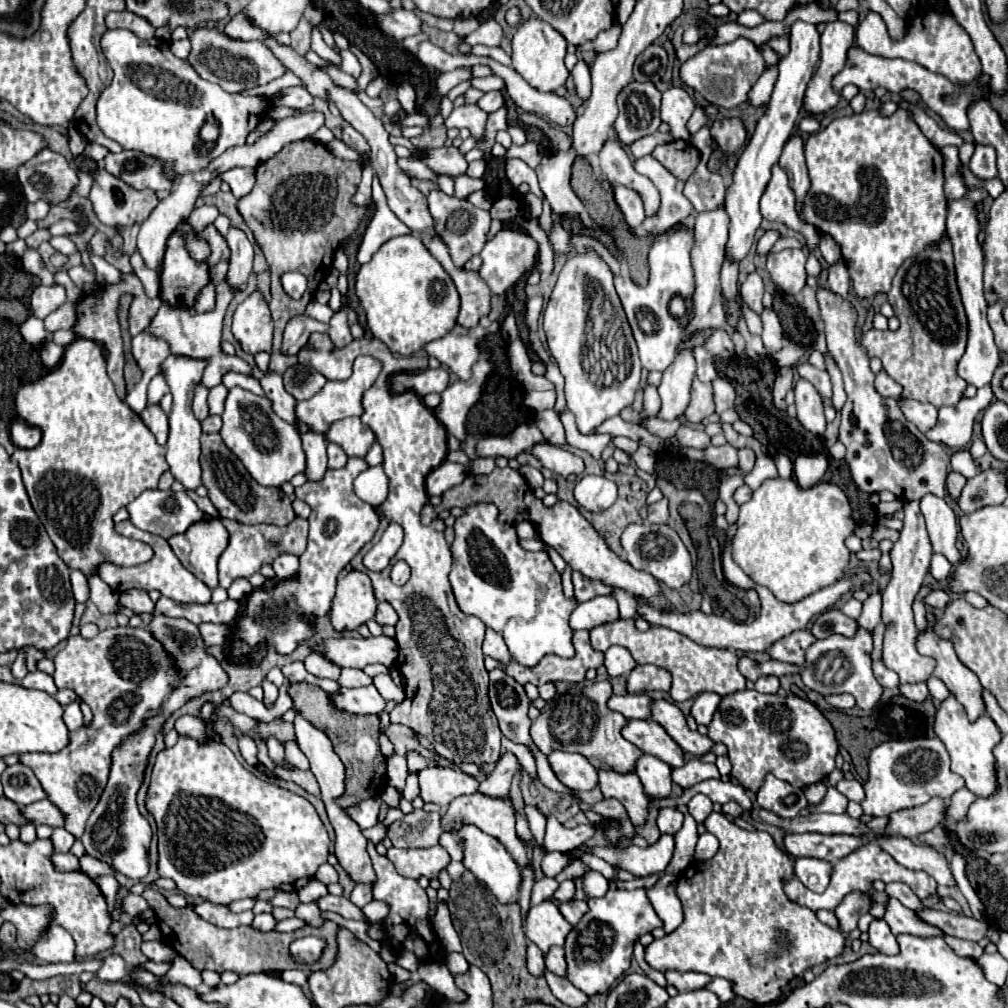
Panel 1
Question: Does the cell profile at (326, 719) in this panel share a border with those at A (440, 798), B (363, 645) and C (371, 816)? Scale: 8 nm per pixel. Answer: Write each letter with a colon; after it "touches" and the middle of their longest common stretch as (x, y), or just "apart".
A: apart
B: apart
C: touches (362, 802)

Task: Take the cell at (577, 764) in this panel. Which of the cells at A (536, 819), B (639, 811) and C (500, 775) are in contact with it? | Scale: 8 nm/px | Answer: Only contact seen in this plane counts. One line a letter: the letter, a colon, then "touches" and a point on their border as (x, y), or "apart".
A: apart
B: touches (598, 777)
C: apart

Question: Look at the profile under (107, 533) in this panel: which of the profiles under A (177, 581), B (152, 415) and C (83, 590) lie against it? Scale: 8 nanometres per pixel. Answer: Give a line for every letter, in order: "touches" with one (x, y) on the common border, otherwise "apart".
A: touches (131, 538)
B: touches (150, 431)
C: touches (80, 571)

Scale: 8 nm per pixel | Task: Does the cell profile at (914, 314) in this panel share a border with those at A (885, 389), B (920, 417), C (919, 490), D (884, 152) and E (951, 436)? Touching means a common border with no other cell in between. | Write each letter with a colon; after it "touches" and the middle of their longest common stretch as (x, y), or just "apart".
A: touches (894, 380)
B: touches (921, 401)
C: touches (865, 346)
D: touches (911, 257)
E: touches (951, 404)

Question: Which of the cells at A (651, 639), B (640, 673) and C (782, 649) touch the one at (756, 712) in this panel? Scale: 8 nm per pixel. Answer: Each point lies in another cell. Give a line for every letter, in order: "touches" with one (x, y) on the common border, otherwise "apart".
A: touches (734, 692)
B: apart
C: apart

